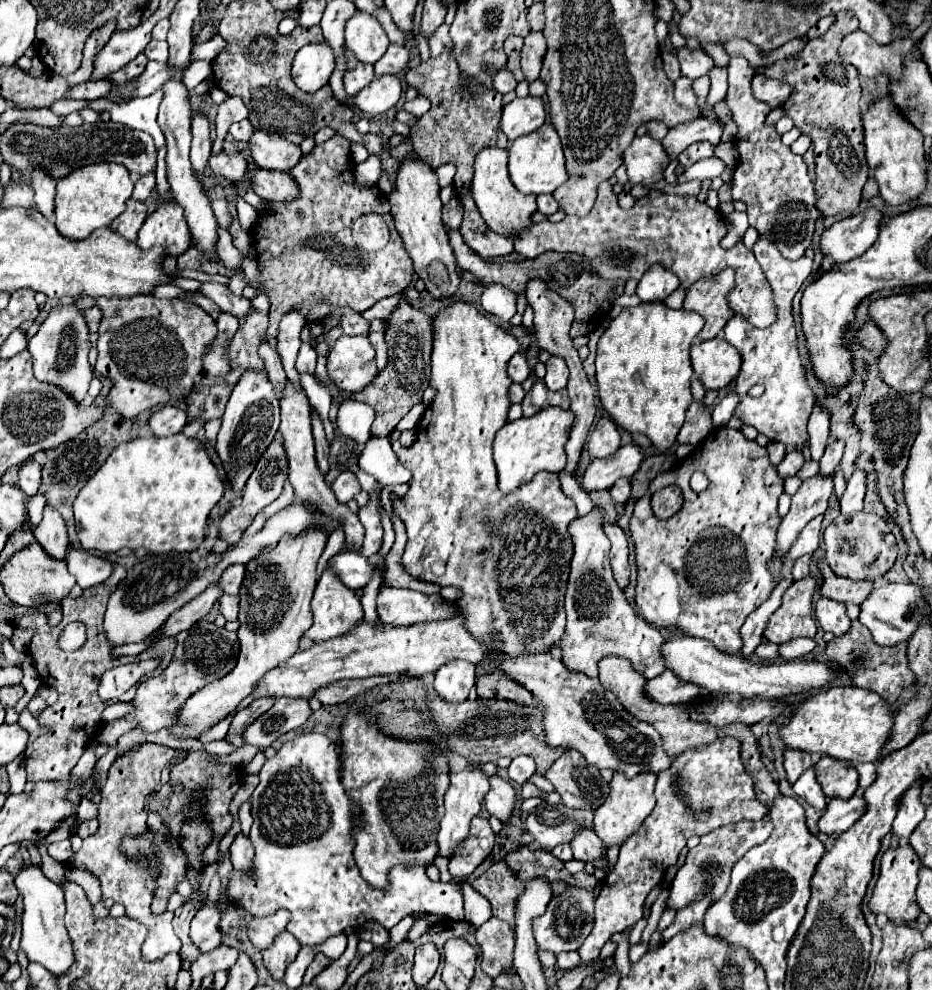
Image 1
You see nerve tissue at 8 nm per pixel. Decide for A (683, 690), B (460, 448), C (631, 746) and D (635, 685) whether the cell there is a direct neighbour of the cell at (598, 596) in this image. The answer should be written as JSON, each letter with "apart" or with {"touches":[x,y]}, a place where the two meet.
{"A":{"touches":[656,676]},"B":{"touches":[568,579]},"C":{"touches":[576,671]},"D":{"touches":[623,658]}}

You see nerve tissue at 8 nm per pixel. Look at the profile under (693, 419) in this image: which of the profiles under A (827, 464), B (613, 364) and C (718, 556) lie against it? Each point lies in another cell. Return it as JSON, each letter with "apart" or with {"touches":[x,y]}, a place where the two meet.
{"A":"apart","B":{"touches":[684,419]},"C":{"touches":[705,438]}}

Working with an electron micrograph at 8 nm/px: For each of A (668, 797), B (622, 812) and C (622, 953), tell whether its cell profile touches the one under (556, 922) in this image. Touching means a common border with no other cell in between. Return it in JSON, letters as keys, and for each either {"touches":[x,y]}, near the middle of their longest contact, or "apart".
{"A":{"touches":[593,923]},"B":"apart","C":"apart"}

